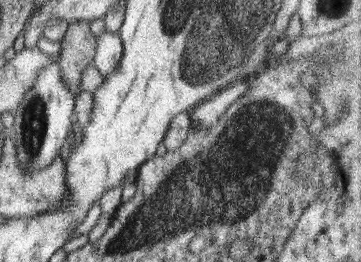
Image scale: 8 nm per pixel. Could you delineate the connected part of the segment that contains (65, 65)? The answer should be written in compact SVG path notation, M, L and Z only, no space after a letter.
M89 21L69 24L61 41L59 64L63 81L75 95L82 91L80 81L83 70L94 63L96 45L96 37L89 29Z

